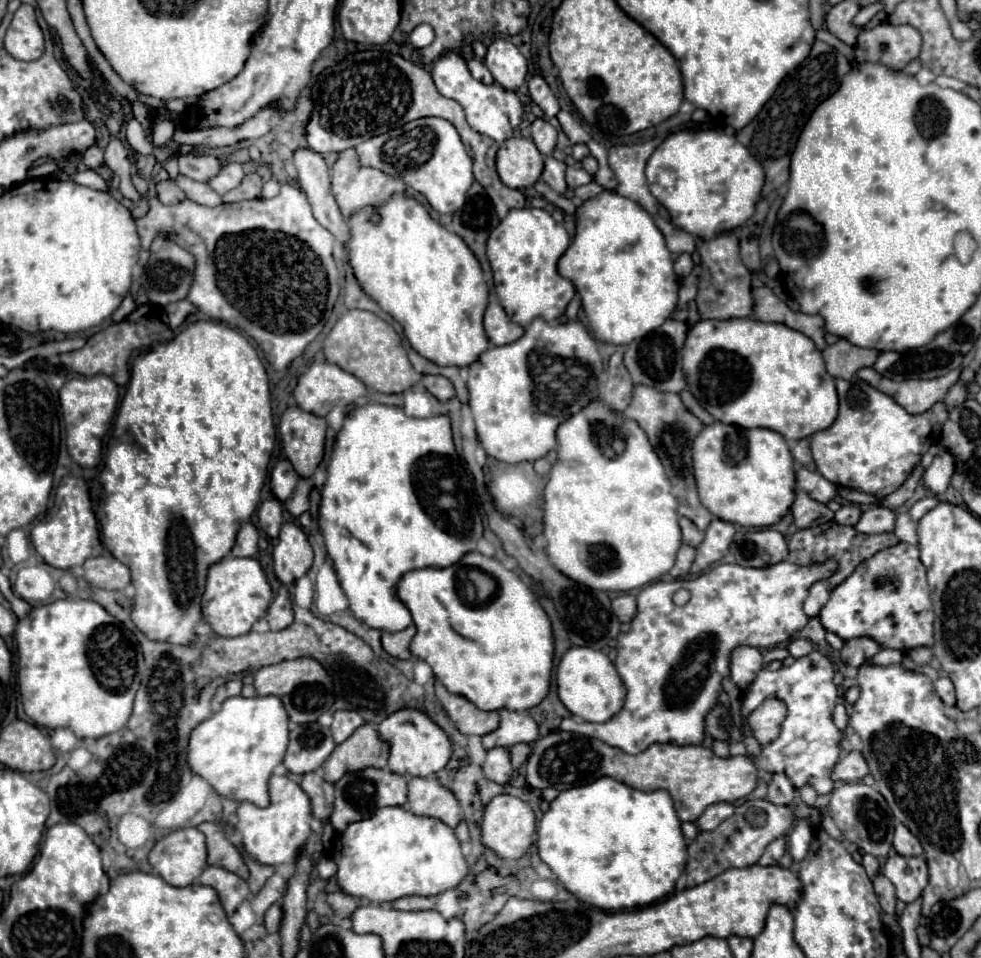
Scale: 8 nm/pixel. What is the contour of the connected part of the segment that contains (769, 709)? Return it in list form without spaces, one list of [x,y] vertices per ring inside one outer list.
[[[773,697],[773,699],[763,701],[755,711],[751,711],[747,715],[747,725],[753,733],[753,737],[761,745],[767,745],[779,735],[785,715],[787,715],[785,703],[777,697]]]

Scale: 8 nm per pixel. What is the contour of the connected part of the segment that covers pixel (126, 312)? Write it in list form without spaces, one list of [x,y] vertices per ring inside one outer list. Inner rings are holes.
[[[127,295],[115,313],[112,315],[112,320],[114,322],[120,322],[126,319],[136,308],[136,303],[131,295]]]

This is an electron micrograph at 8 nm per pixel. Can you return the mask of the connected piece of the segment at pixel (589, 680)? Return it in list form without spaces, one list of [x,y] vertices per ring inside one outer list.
[[[571,647],[557,667],[557,693],[563,705],[587,723],[605,723],[615,717],[625,703],[625,685],[611,659],[591,647]]]

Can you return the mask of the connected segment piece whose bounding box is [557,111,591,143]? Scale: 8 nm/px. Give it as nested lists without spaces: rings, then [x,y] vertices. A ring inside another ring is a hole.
[[[559,111],[557,119],[559,119],[559,125],[561,125],[563,133],[569,137],[571,143],[587,143],[587,141],[591,141],[585,125],[579,119],[575,119],[569,111]]]

